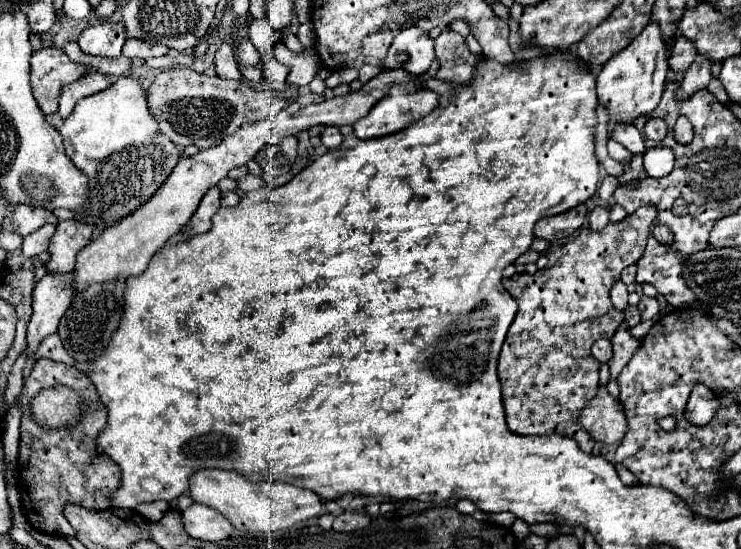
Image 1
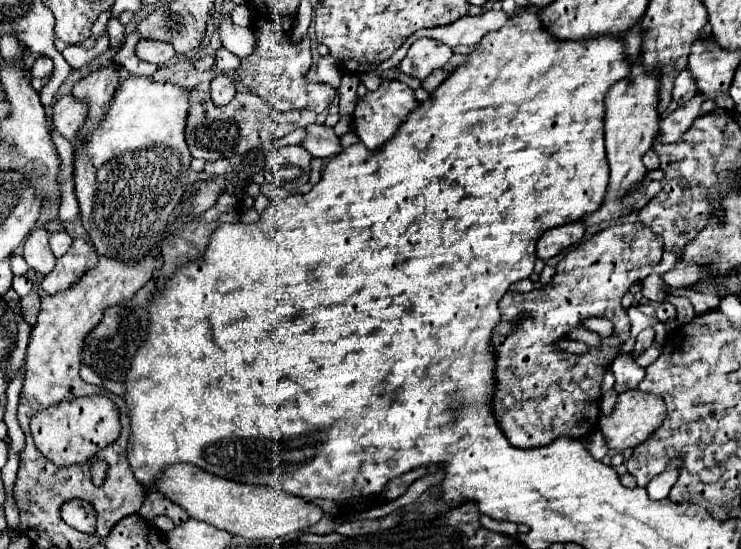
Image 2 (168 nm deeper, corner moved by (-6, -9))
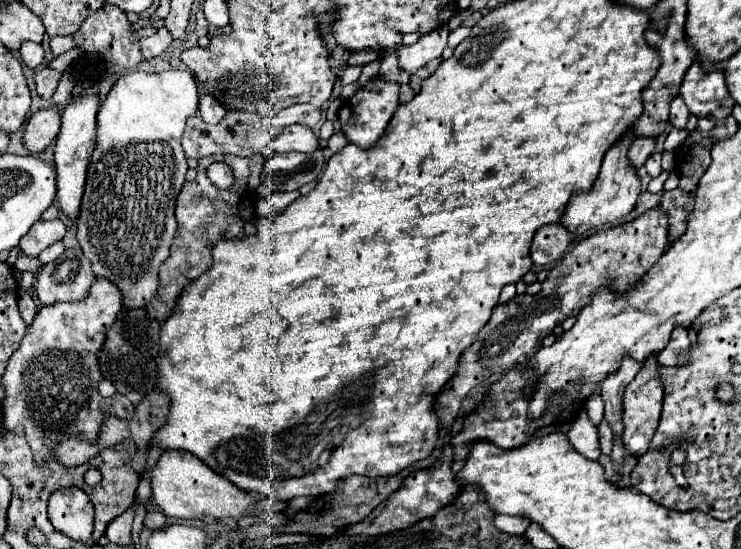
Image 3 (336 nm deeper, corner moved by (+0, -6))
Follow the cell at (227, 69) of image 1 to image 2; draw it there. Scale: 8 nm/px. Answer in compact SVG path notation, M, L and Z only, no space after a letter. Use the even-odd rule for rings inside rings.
M219 74L213 78L209 94L211 94L211 100L215 102L215 106L225 106L235 96L235 82L229 76Z

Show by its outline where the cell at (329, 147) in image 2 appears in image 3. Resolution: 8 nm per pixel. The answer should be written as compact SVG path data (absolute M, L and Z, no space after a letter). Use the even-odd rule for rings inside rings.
M293 125L285 127L281 137L277 137L273 143L273 149L277 153L289 153L289 151L303 151L303 153L313 153L319 149L321 139L313 133L311 127L305 125Z

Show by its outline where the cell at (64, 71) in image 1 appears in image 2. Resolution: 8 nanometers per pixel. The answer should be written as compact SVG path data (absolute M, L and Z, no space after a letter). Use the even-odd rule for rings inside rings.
M41 56L39 60L35 60L35 64L33 64L33 68L31 68L33 78L39 78L39 80L47 78L51 72L53 72L53 60L47 58L47 56Z

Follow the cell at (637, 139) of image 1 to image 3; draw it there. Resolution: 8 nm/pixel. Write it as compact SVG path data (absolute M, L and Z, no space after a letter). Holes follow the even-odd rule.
M653 153L649 155L649 159L645 161L645 169L651 177L657 177L661 173L661 153Z

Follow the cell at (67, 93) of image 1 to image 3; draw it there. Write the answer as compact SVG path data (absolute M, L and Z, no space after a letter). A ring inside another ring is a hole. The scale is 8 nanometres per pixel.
M55 107L49 109L39 109L37 113L31 115L25 131L23 131L23 143L31 153L43 151L49 147L57 133L61 129L61 113Z

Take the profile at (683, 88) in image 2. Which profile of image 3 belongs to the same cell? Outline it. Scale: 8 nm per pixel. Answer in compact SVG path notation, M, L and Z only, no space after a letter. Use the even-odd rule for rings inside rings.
M681 95L671 99L671 117L669 121L673 123L673 127L685 127L689 119L689 109L685 105L685 101L681 99Z

